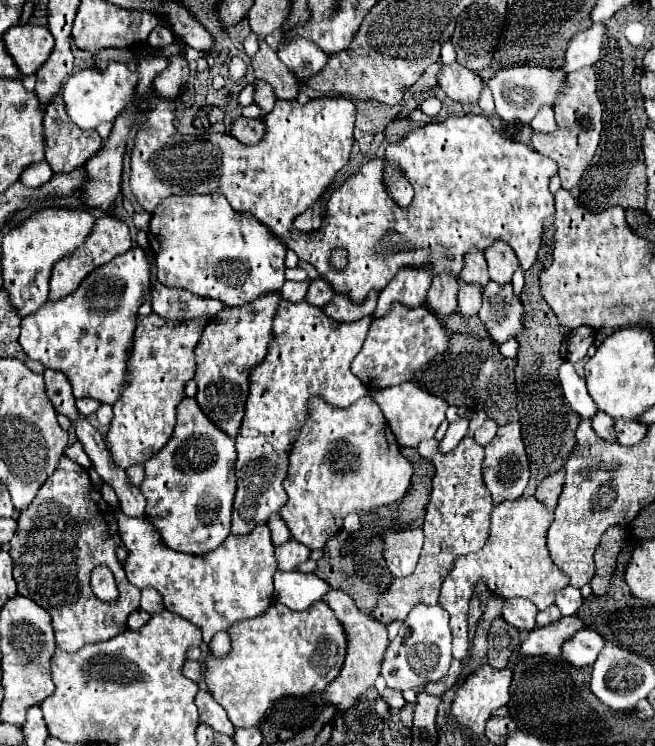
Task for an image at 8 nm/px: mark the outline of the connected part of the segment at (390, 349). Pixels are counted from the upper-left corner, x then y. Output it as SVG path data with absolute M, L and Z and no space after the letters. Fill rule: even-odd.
M395 304L387 316L375 318L371 322L365 344L361 352L355 356L351 370L365 386L387 388L411 380L415 370L423 368L437 354L445 352L445 348L447 348L447 334L439 326L439 320L427 308L421 306L415 310L407 310L405 306ZM381 356L383 356L383 364L379 362Z

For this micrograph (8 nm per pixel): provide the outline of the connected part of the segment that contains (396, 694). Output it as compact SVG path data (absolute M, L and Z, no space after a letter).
M385 688L385 692L381 694L381 698L389 704L389 708L393 712L399 712L403 706L405 706L405 698L401 696L399 690L393 690L393 688Z

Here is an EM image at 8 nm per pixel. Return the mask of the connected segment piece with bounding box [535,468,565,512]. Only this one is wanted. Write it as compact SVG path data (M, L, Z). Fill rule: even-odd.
M561 468L559 472L555 474L549 474L547 478L543 478L537 486L537 492L535 492L535 498L539 502L543 502L547 506L547 510L555 510L557 506L557 500L559 500L559 494L563 490L563 480L565 480L565 470Z

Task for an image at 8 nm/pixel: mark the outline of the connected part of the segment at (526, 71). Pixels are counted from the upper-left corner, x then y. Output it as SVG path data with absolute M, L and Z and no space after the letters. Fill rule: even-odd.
M515 66L499 70L487 86L495 98L495 112L505 120L525 120L531 122L541 104L555 104L557 92L563 88L563 70L547 70L543 66Z

